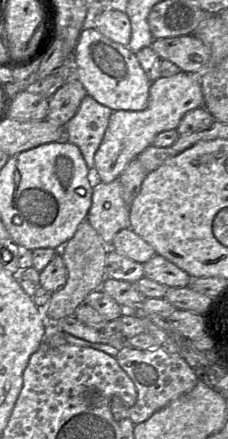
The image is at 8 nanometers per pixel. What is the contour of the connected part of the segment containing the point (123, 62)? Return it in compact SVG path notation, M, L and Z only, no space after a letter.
M83 27L74 50L74 76L82 83L87 94L113 111L142 111L148 106L151 81L140 66L135 53L127 46L112 41L93 27Z

